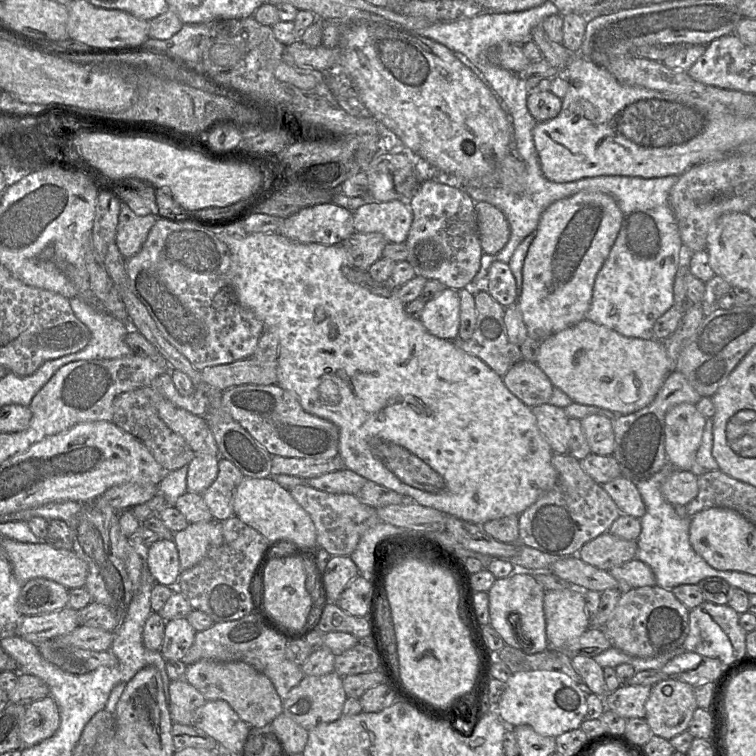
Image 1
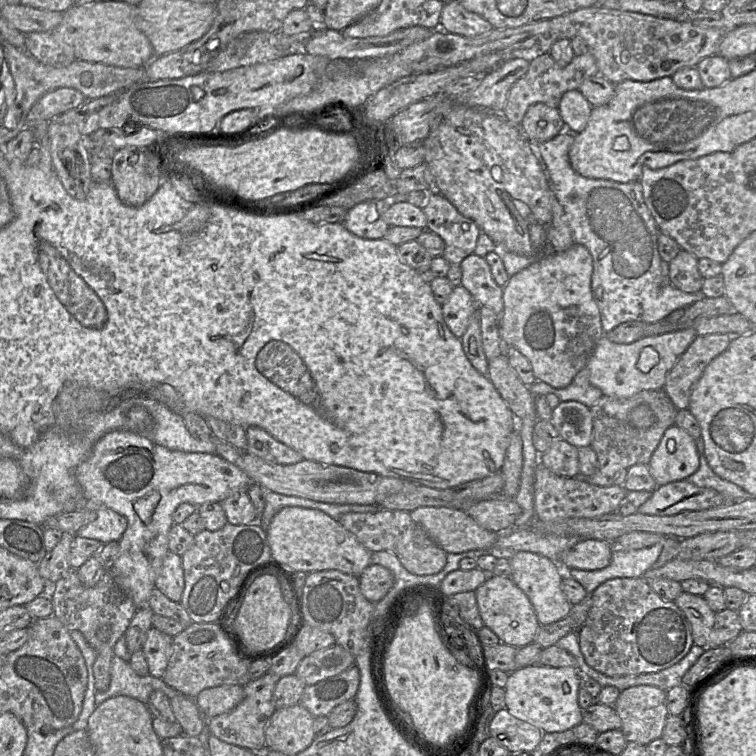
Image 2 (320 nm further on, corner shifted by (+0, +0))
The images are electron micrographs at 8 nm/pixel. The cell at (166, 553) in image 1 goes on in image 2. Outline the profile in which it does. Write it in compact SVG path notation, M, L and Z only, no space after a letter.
M169 551L163 559L155 588L174 602L180 602L185 581L181 557Z

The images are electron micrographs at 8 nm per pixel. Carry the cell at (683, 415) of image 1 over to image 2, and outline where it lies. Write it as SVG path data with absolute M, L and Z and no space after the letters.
M671 426L647 466L658 486L686 480L700 466L696 440L684 429Z

